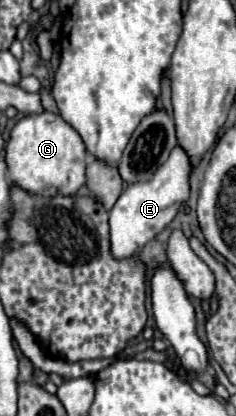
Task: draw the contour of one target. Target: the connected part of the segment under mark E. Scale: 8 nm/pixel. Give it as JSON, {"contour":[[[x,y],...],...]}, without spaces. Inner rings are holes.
{"contour":[[[176,146],[170,158],[166,160],[166,164],[158,168],[152,180],[126,186],[126,190],[120,194],[114,208],[110,210],[110,218],[108,218],[110,252],[116,260],[124,260],[124,258],[138,254],[146,242],[150,242],[156,234],[160,234],[174,220],[174,216],[178,214],[178,208],[188,202],[188,196],[190,196],[188,178],[190,178],[188,154],[180,146]]]}

